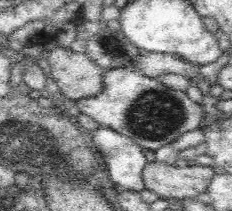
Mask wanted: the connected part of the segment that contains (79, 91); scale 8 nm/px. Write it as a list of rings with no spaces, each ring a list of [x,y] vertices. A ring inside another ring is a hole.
[[[51,42],[46,46],[50,46],[46,60],[50,76],[62,91],[63,98],[82,100],[82,97],[102,91],[105,70],[92,61],[87,53],[74,52]]]

